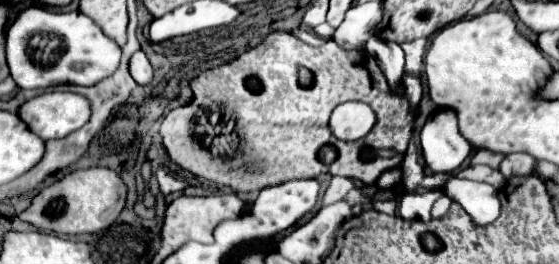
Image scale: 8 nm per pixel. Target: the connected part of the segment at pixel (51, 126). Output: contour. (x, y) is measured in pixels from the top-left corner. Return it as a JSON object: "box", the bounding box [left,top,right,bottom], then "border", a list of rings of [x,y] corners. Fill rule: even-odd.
{"box":[17,92,91,140],"border":[[[47,92],[21,104],[17,116],[39,138],[51,140],[81,128],[91,116],[91,106],[87,98],[73,92]]]}

